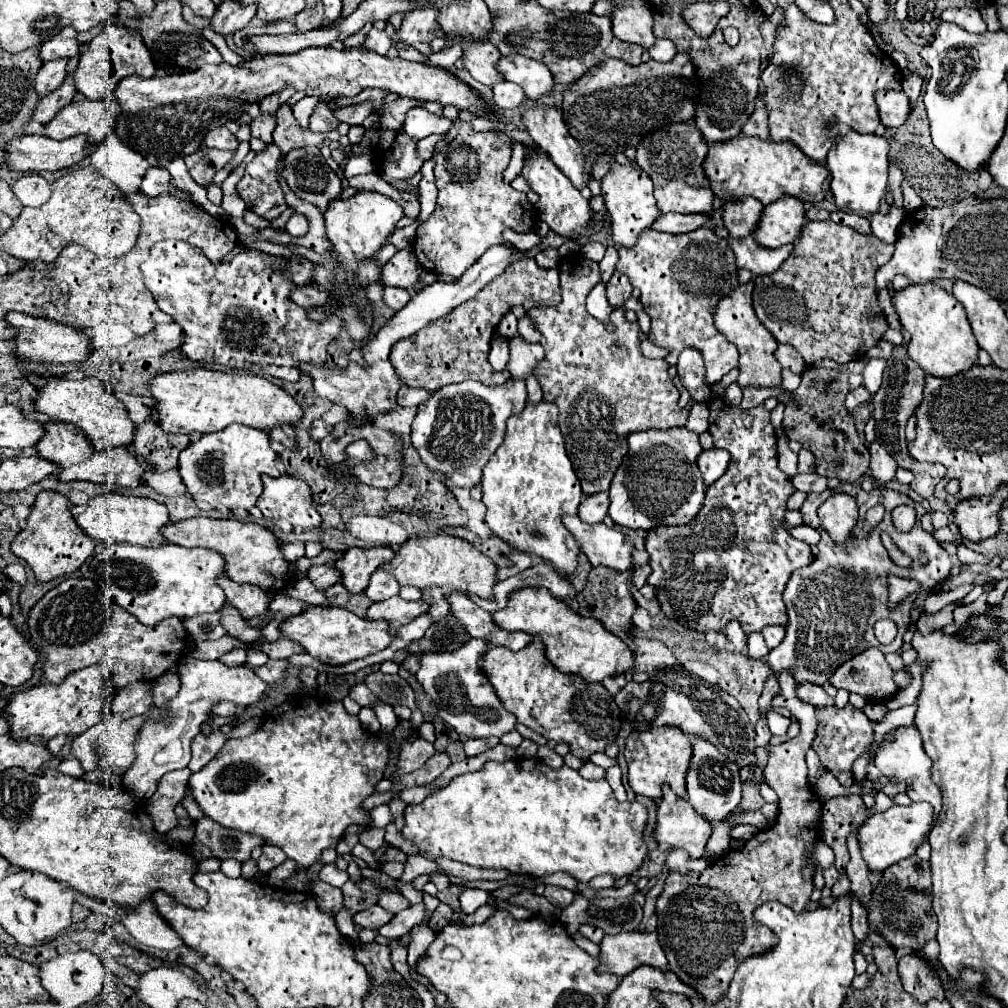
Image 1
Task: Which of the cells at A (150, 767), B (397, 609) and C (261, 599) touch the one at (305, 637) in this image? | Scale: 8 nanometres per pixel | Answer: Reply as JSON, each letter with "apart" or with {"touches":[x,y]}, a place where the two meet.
{"A":{"touches":[288,618]},"B":{"touches":[380,619]},"C":"apart"}

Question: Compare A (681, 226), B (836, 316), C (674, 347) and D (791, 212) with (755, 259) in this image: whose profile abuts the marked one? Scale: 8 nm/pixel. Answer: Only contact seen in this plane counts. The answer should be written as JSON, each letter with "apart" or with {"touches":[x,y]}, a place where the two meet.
{"A":"apart","B":{"touches":[780,264]},"C":{"touches":[732,251]},"D":{"touches":[768,247]}}

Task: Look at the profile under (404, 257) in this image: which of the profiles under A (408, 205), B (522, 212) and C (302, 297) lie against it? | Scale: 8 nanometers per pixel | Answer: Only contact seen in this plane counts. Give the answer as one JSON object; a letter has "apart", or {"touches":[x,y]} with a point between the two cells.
{"A":"apart","B":{"touches":[416,258]},"C":"apart"}

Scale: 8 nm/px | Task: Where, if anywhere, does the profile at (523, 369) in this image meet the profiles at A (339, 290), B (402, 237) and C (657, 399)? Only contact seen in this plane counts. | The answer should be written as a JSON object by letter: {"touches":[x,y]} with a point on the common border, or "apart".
{"A":"apart","B":"apart","C":{"touches":[543,356]}}

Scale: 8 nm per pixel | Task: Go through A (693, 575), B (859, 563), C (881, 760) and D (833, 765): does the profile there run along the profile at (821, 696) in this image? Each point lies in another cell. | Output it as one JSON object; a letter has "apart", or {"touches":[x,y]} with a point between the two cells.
{"A":"apart","B":{"touches":[812,683]},"C":"apart","D":{"touches":[825,706]}}

